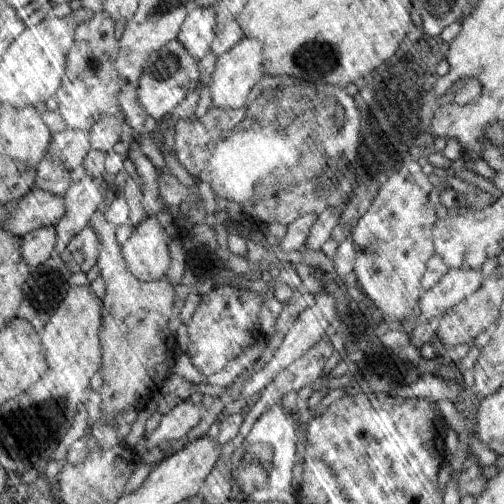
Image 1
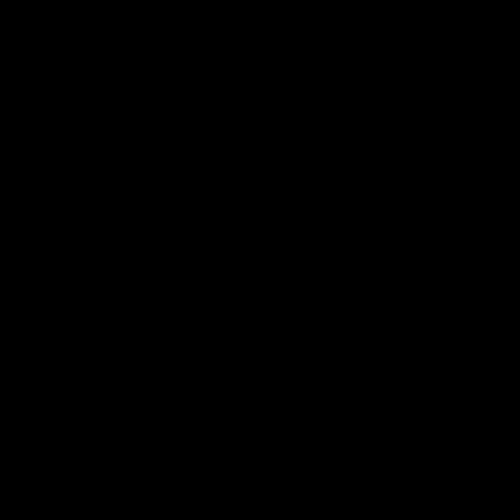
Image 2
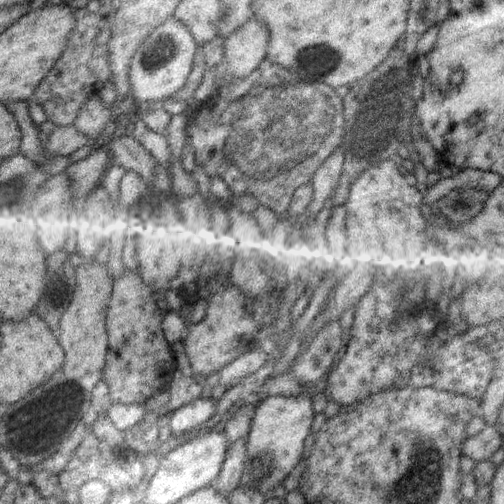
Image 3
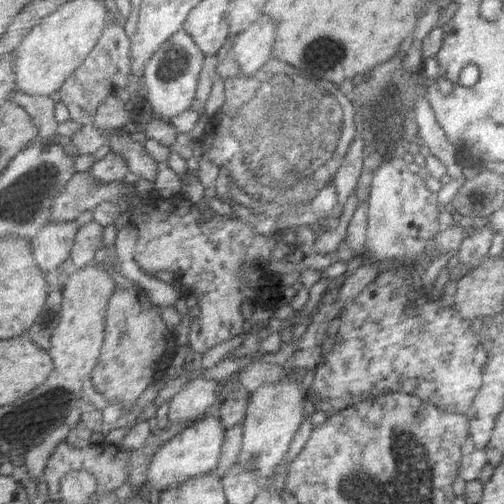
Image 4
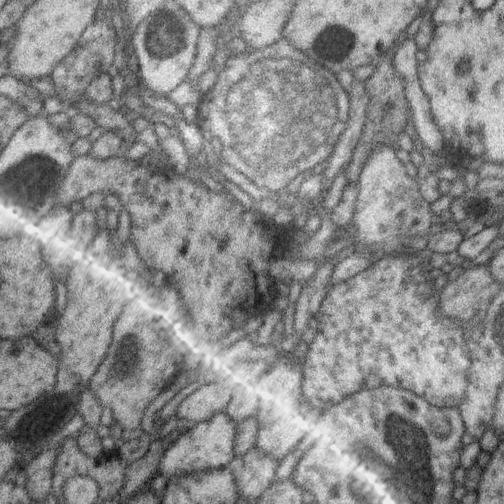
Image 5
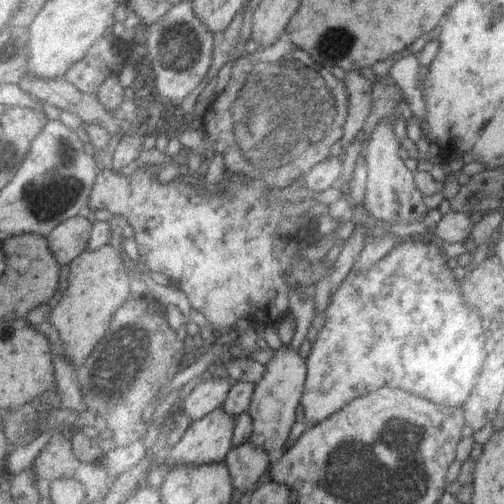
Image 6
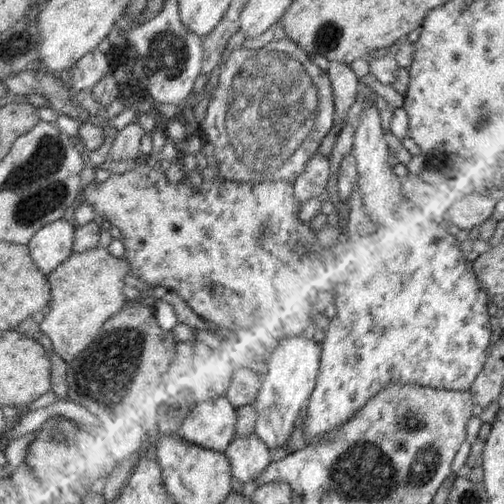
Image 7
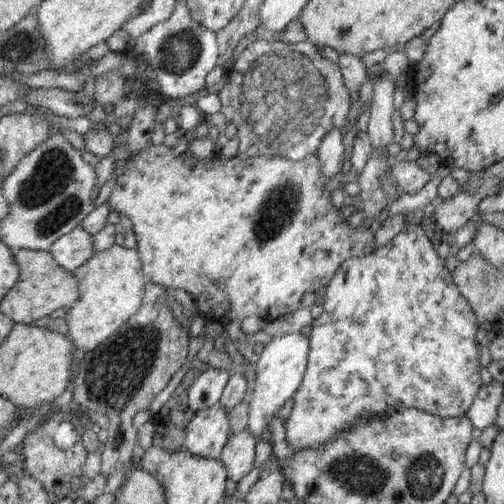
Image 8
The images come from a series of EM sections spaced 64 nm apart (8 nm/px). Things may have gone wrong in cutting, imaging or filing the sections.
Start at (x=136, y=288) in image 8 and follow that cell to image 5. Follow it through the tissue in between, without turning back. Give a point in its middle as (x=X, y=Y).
(x=97, y=294)

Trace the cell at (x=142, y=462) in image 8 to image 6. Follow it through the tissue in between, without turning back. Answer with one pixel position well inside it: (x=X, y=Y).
(x=194, y=498)

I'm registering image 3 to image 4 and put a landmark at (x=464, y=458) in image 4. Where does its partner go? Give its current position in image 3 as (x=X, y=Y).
(x=474, y=438)

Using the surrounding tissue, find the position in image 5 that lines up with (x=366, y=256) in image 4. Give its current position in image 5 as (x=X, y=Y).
(x=347, y=256)

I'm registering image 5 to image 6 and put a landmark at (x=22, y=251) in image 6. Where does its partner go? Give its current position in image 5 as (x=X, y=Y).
(x=17, y=261)

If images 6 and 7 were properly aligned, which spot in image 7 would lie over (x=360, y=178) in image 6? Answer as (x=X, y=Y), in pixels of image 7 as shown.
(x=349, y=189)

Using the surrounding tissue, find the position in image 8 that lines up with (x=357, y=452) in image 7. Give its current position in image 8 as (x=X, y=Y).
(x=349, y=452)

